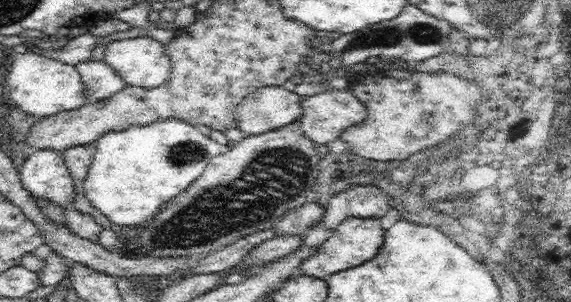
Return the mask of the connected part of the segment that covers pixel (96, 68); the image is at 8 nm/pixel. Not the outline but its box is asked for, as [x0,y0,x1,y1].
[75,59,124,104]

